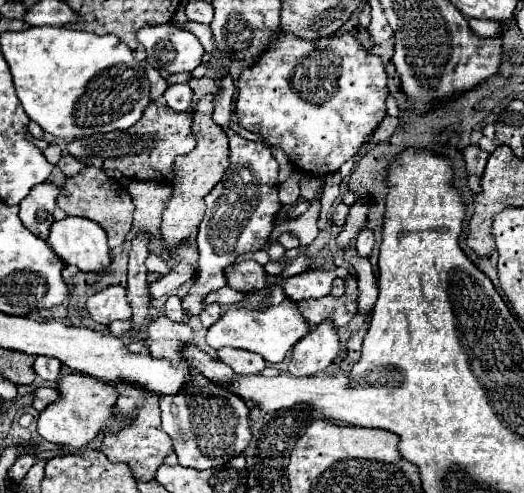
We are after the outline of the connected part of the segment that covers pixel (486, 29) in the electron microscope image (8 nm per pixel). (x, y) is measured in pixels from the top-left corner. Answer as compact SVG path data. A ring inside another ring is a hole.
M469 19L469 27L481 37L495 37L499 33L499 23L489 19Z

